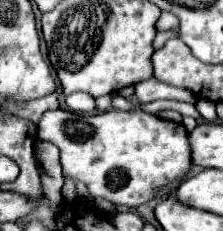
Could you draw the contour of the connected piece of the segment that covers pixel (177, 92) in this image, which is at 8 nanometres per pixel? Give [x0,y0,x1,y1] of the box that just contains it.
[135,78,197,102]

